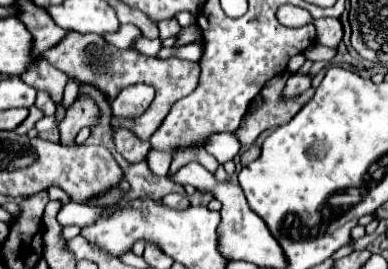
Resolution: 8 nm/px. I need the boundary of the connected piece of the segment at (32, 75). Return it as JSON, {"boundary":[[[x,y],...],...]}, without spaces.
{"boundary":[[[41,59],[35,67],[31,67],[29,71],[25,71],[25,75],[21,75],[21,79],[25,79],[27,85],[49,93],[49,97],[59,103],[63,99],[63,91],[65,85],[69,81],[69,77],[61,71],[57,71],[53,65],[49,65],[45,59]]]}

